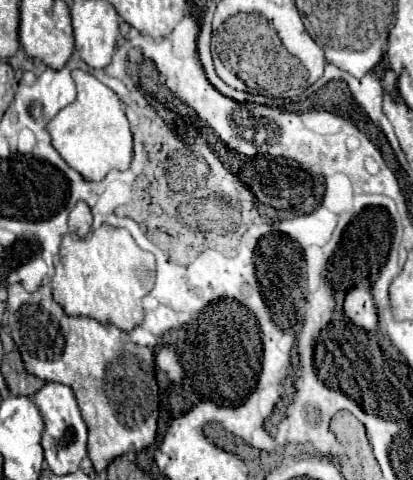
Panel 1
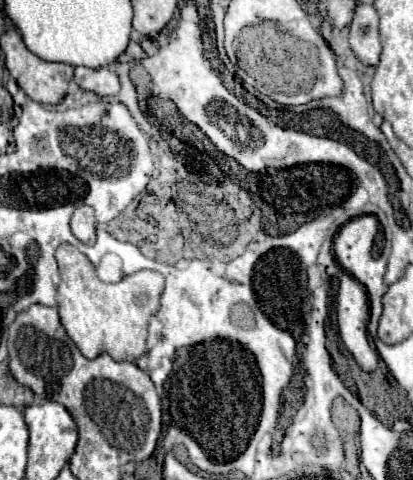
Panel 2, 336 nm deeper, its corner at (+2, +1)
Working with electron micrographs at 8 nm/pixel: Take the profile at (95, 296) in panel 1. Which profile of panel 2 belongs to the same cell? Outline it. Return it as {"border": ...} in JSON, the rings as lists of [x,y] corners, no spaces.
{"border":[[[62,244],[56,250],[56,260],[60,268],[58,312],[66,334],[78,350],[88,360],[100,354],[110,354],[116,362],[136,362],[142,358],[146,354],[148,322],[160,308],[164,276],[152,270],[140,270],[118,284],[100,282],[90,260],[70,244]]]}

